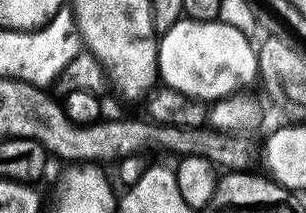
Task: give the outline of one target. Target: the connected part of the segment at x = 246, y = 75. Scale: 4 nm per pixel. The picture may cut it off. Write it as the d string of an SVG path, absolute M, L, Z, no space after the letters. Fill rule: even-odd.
M182 18L175 26L160 33L157 46L157 71L164 87L174 88L179 94L187 94L193 100L216 102L240 93L251 80L257 80L257 48L250 37L243 35L222 19L199 22Z

